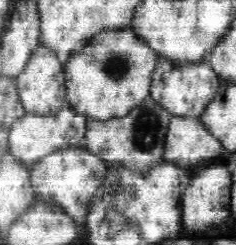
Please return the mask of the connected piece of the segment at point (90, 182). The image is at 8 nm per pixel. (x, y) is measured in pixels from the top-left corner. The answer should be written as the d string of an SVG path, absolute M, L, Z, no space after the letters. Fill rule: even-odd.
M69 145L63 149L55 149L47 156L40 157L32 165L30 183L36 192L37 199L47 199L61 205L63 211L79 225L85 222L88 202L95 196L102 183L106 164L101 157L95 156L89 149L77 145Z

